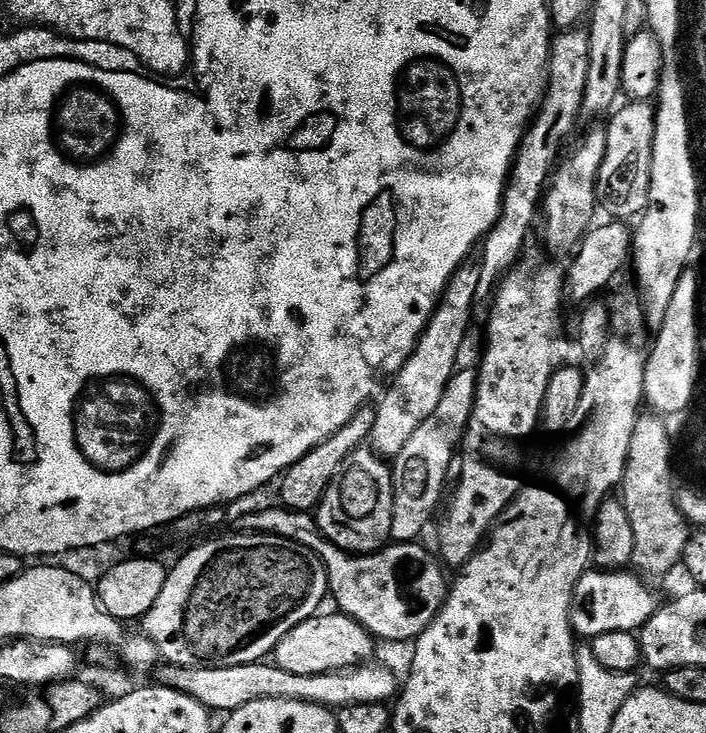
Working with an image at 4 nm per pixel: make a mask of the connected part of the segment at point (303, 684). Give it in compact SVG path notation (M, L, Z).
M257 662L242 666L222 666L221 668L187 668L165 663L157 667L155 678L166 688L173 688L198 702L202 702L213 713L227 714L246 706L246 702L258 702L262 698L286 698L301 700L311 704L323 704L325 708L339 710L351 704L391 701L399 691L400 684L392 671L370 662L355 668L343 668L340 672L326 674L290 674L274 662Z

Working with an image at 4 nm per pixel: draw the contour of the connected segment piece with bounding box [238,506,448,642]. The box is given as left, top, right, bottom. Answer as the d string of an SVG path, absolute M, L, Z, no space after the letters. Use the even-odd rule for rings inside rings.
M283 506L242 517L238 524L245 533L286 538L314 553L326 570L328 591L331 599L336 599L340 607L337 609L361 624L379 641L415 641L428 628L447 599L445 569L435 555L429 556L421 543L394 542L385 545L379 552L349 554L323 536L312 512L293 512Z

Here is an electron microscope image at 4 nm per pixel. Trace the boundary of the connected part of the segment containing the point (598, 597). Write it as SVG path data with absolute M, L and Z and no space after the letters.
M589 570L578 582L572 595L570 622L577 637L591 638L611 632L636 632L656 613L656 596L639 575L628 570Z

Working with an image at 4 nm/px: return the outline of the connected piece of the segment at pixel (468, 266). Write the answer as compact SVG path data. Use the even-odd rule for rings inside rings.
M465 262L461 264L460 269L453 274L448 285L444 287L444 292L440 295L440 302L426 326L426 330L420 335L416 349L412 351L410 358L401 366L399 372L391 377L390 383L387 385L388 393L386 393L386 388L383 395L379 397L378 403L375 405L374 430L370 437L370 447L377 456L395 458L398 454L402 454L402 446L406 446L406 442L410 442L414 430L418 430L418 426L422 426L422 422L426 422L426 418L430 418L430 414L434 414L438 402L442 402L442 394L446 394L446 386L450 382L450 378L458 371L456 359L459 358L460 351L464 348L464 339L468 336L468 326L472 322L472 304L477 303L479 277L479 263Z

